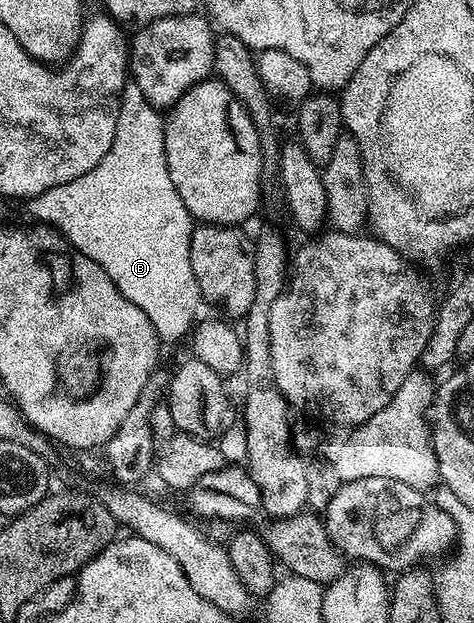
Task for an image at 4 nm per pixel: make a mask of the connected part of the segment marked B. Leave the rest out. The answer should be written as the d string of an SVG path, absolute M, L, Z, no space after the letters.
M133 82L125 83L120 94L120 113L116 119L114 142L110 150L94 170L74 178L63 188L27 197L28 212L33 221L60 231L75 251L88 261L98 262L105 277L126 294L126 298L150 318L150 326L165 345L172 344L191 333L197 323L196 311L202 305L198 278L194 278L194 266L190 262L190 238L194 221L186 210L178 190L174 190L174 178L170 178L170 166L166 166L166 142L161 109L155 108Z

